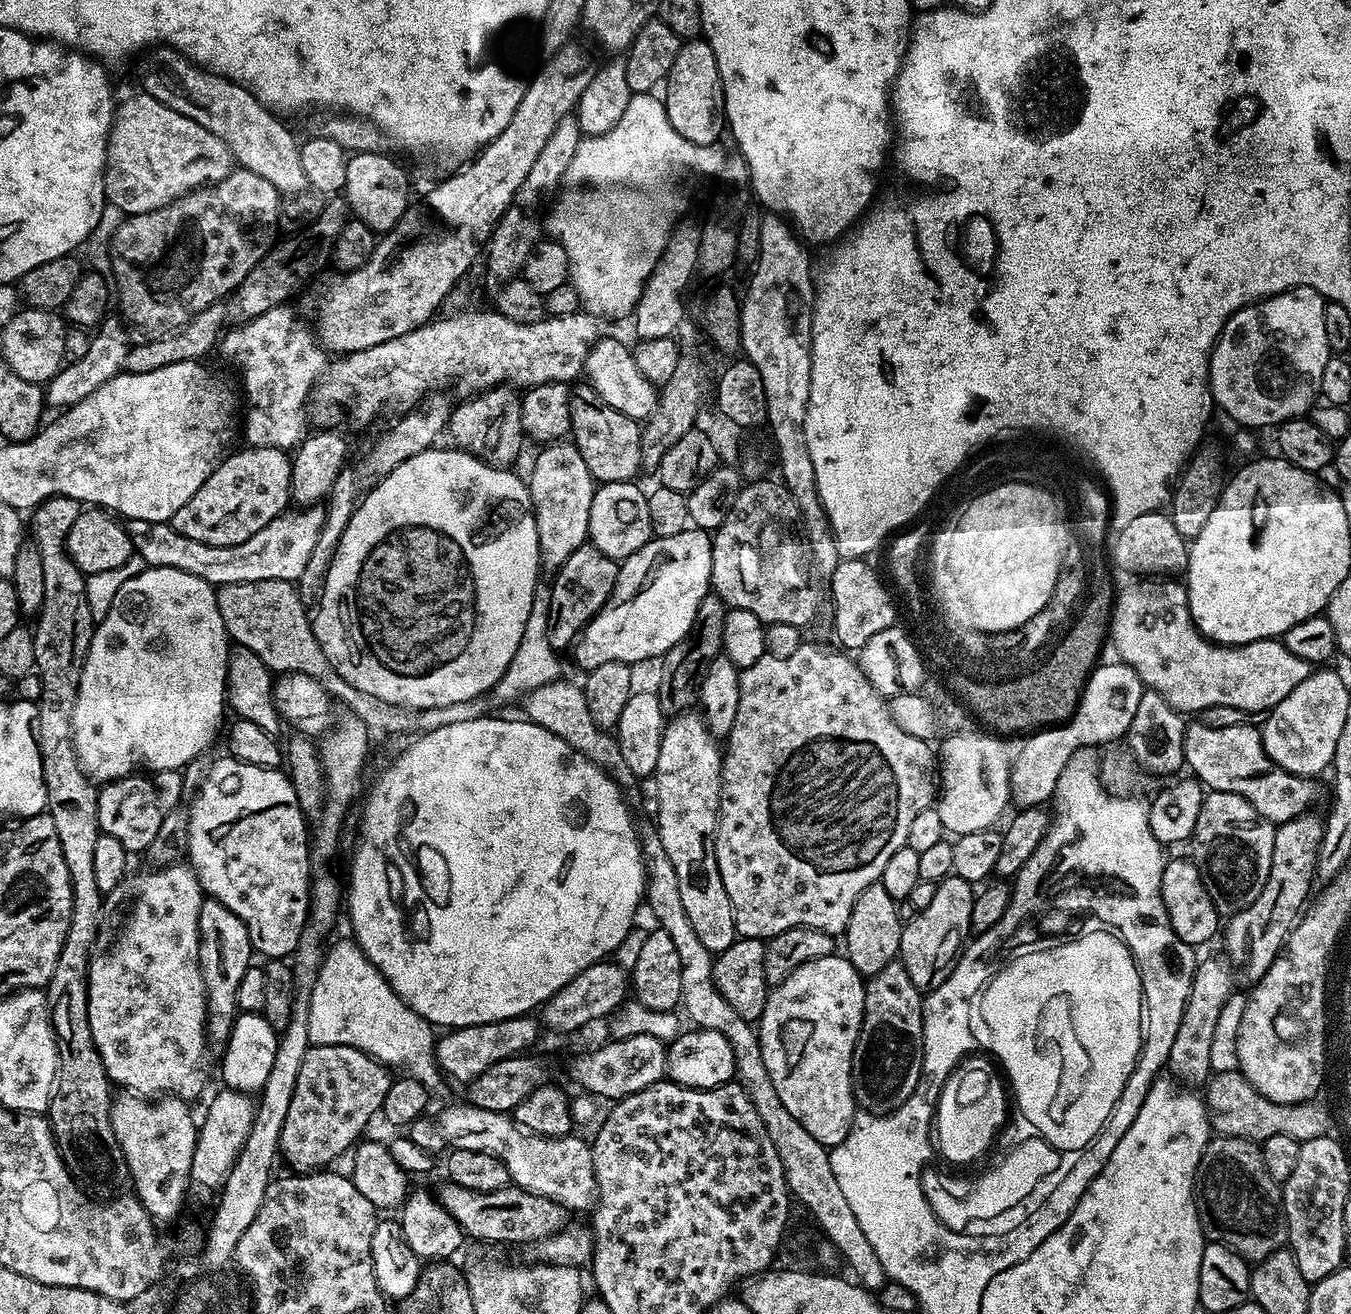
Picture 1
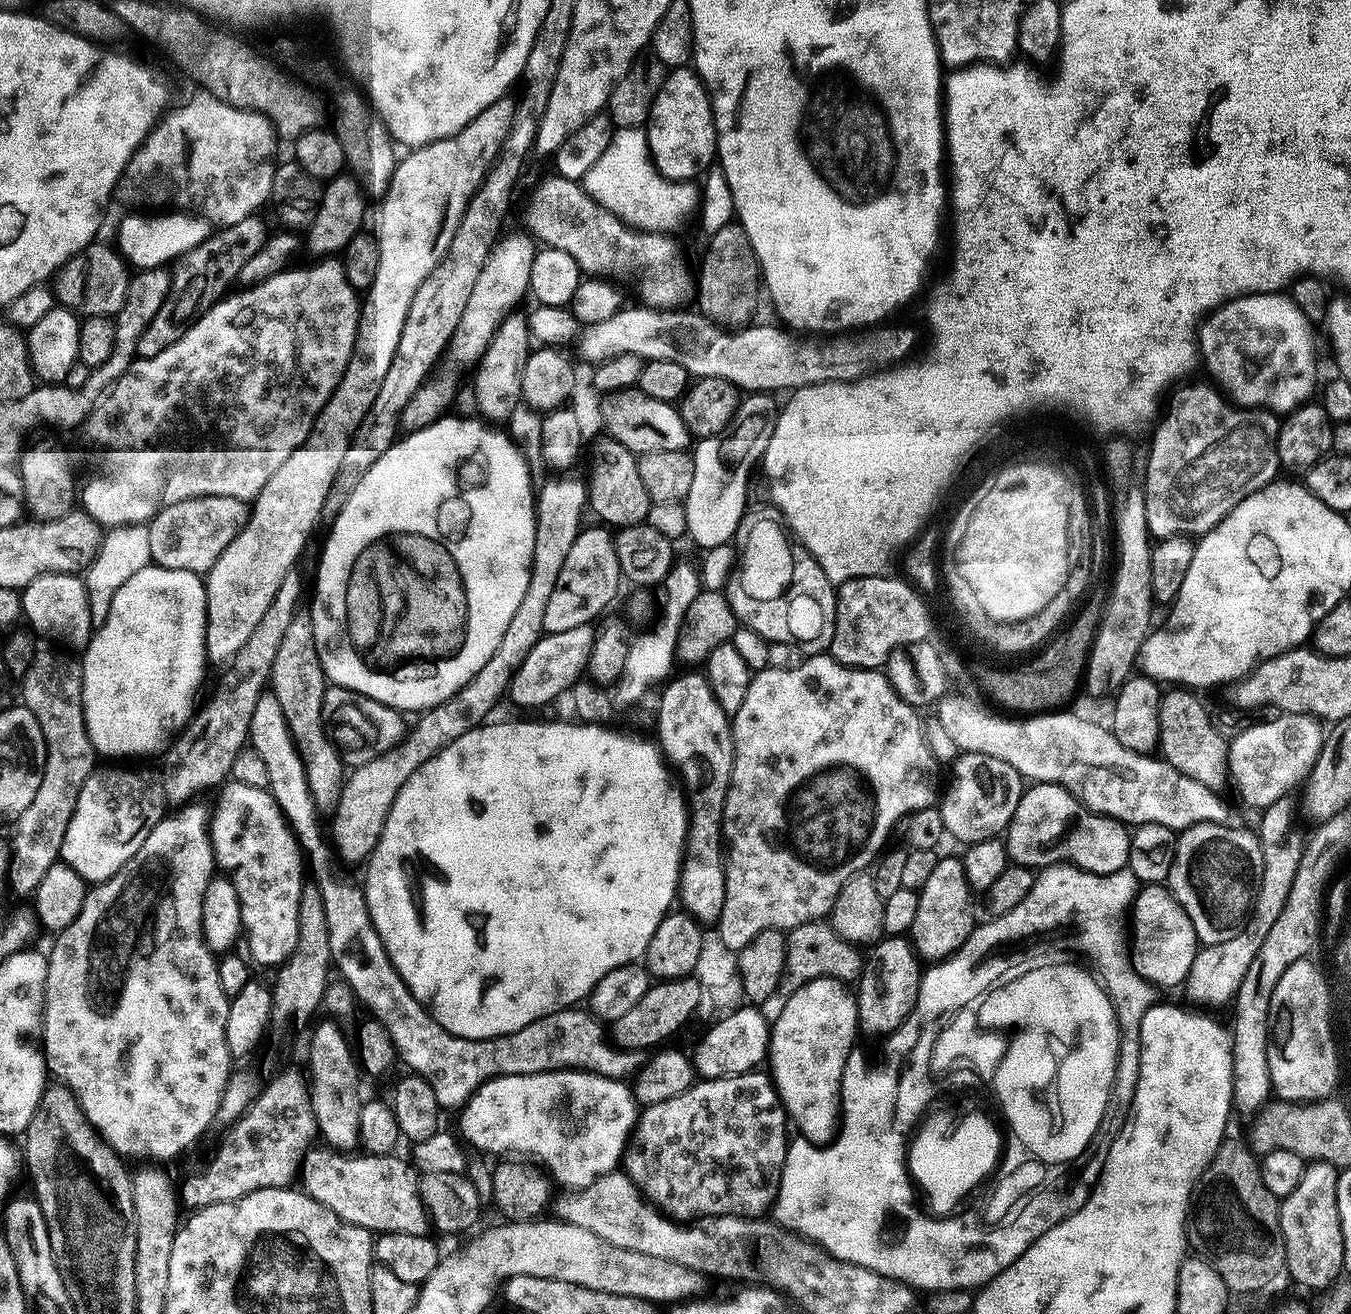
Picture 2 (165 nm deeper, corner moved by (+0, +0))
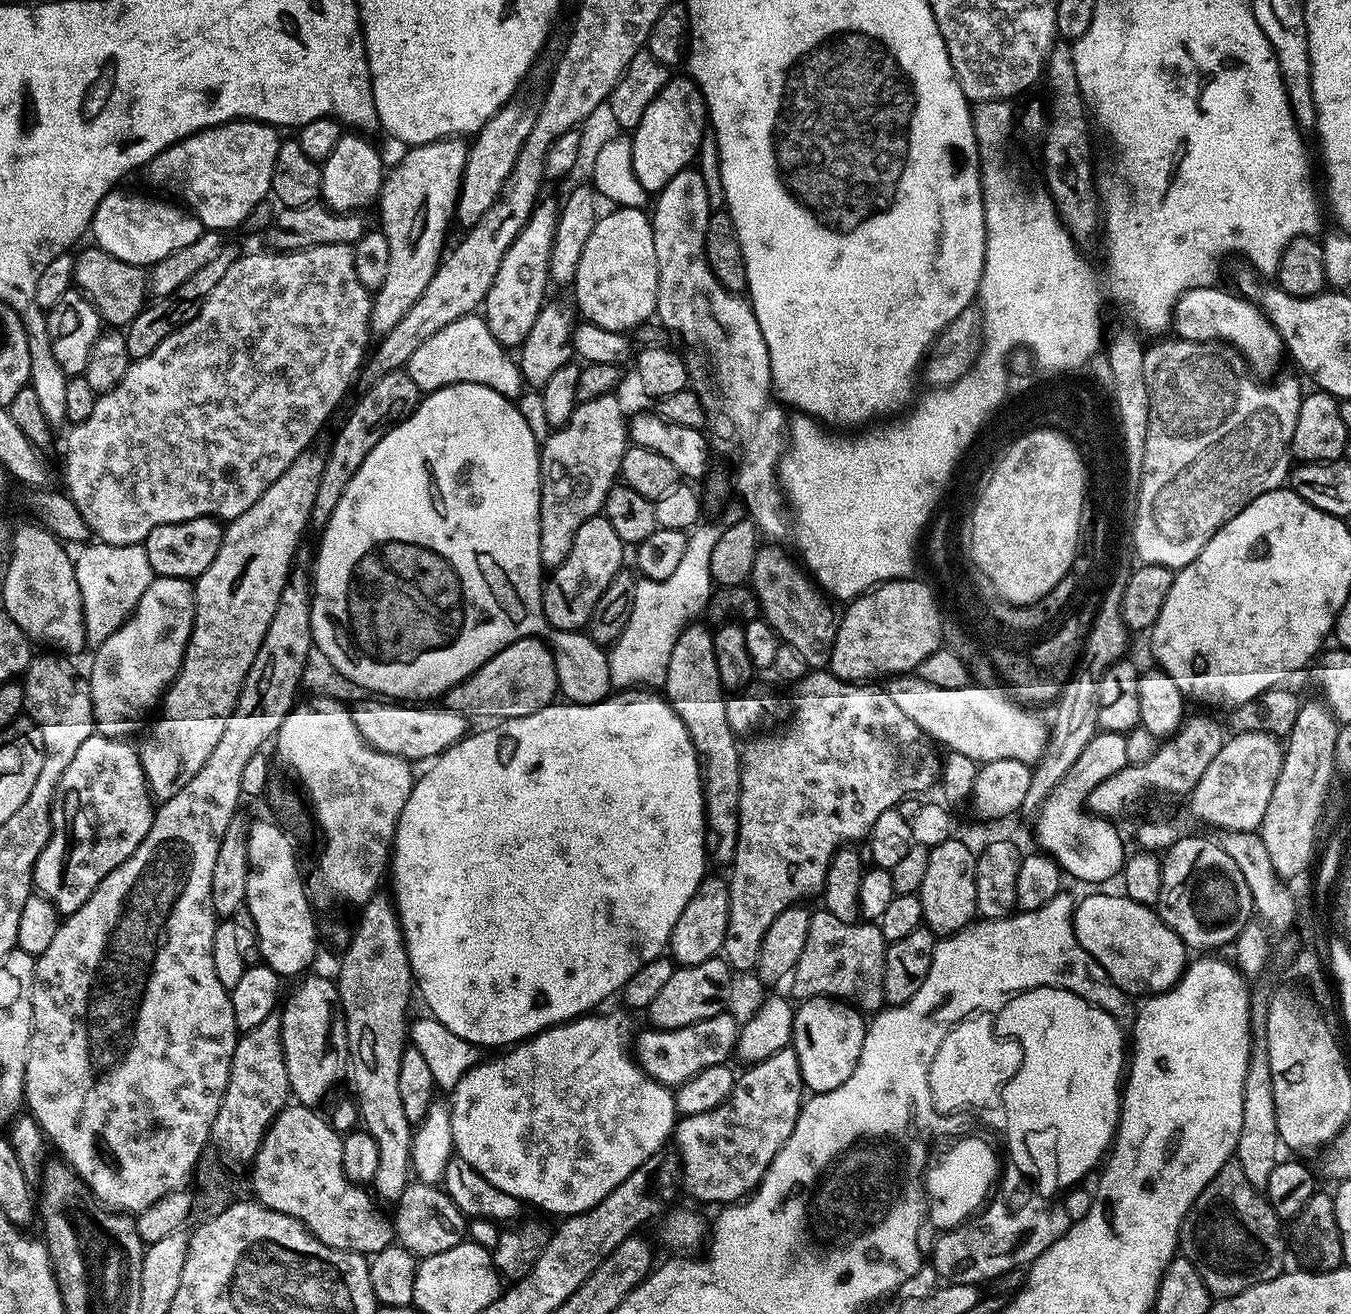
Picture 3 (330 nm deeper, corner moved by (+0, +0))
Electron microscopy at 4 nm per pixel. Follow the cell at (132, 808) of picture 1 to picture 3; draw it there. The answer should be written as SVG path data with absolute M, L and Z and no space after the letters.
M99 734L86 738L56 787L56 797L52 800L52 833L32 871L35 891L48 900L57 913L76 912L94 894L106 874L138 850L142 838L146 838L150 830L153 815L154 797L148 790L139 751L120 738Z

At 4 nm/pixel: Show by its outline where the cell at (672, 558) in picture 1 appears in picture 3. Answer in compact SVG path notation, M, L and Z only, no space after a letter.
M518 638L489 658L477 672L472 672L462 683L446 694L446 704L455 712L469 717L496 716L500 720L522 718L539 708L553 703L558 689L552 652L543 639Z

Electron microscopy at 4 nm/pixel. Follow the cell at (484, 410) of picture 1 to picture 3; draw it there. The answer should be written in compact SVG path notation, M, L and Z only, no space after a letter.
M541 199L532 209L528 224L510 242L510 248L494 274L494 282L482 305L482 317L488 324L490 334L504 349L516 350L523 344L534 318L546 302L544 291L550 287L548 262L550 260L553 236L558 229L558 204Z

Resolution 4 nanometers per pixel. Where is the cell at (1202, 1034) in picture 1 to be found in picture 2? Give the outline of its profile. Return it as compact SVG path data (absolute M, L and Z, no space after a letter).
M1285 798L1274 802L1270 807L1263 809L1260 820L1260 828L1258 827L1258 835L1260 837L1260 845L1262 846L1262 860L1264 869L1262 870L1262 878L1258 881L1256 889L1256 898L1252 905L1252 911L1240 931L1234 935L1228 936L1226 942L1218 942L1217 944L1203 945L1197 951L1194 962L1188 971L1188 977L1184 980L1182 991L1188 995L1189 1005L1201 1004L1201 1009L1220 1008L1223 1004L1231 1005L1236 998L1236 991L1242 986L1242 978L1246 978L1246 970L1250 970L1250 962L1254 962L1254 954L1258 954L1258 950L1262 950L1262 942L1266 942L1266 934L1270 934L1274 922L1278 922L1278 914L1282 914L1282 906L1286 906L1286 898L1290 898L1290 886L1294 886L1294 874L1298 874L1299 866L1302 863L1301 845L1291 844L1288 841L1288 835L1292 832L1292 808L1294 812L1294 804L1291 799Z

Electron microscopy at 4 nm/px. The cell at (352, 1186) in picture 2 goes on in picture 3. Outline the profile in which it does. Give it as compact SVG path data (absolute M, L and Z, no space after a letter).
M299 1102L289 1103L272 1120L256 1155L251 1157L252 1192L265 1208L286 1214L304 1225L323 1244L338 1250L375 1254L393 1247L394 1224L376 1209L377 1201L367 1187L352 1184L342 1170L342 1136L331 1128L311 1107Z

